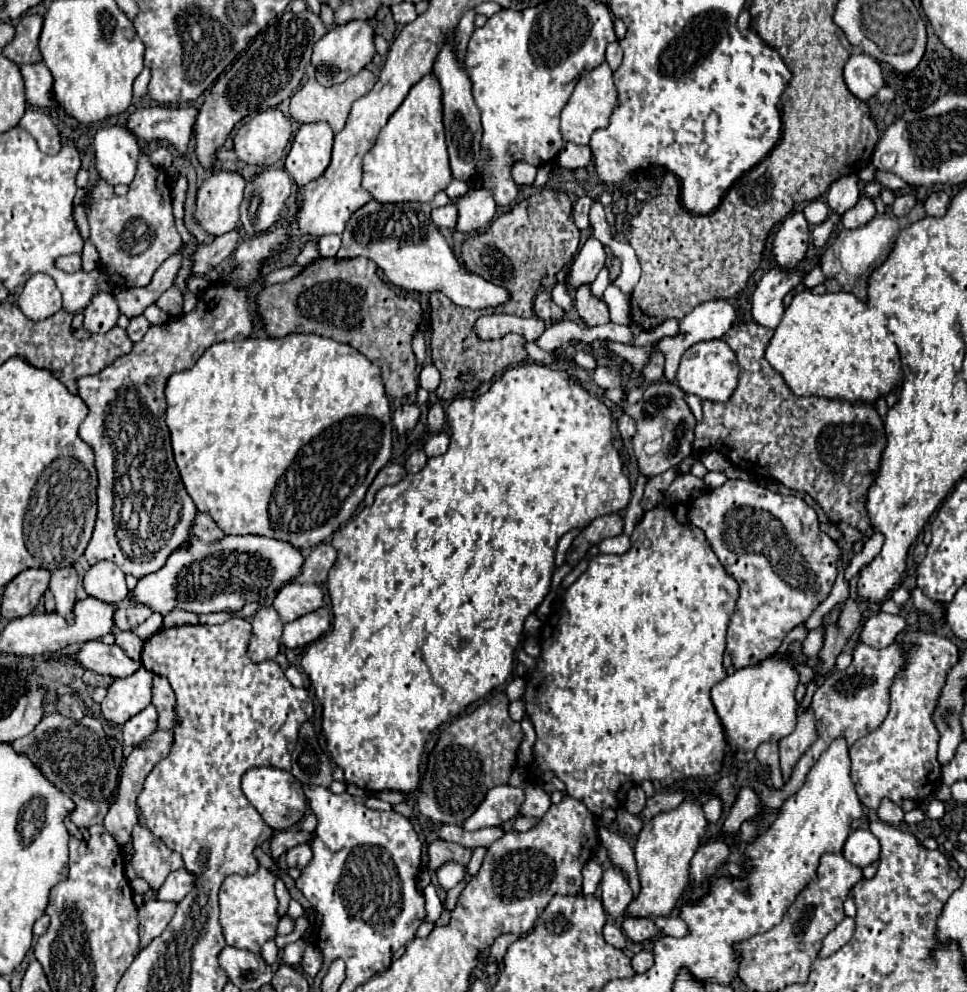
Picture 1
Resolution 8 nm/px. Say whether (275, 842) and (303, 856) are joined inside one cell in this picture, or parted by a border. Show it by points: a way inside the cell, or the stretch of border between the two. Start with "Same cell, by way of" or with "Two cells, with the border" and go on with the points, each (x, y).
Two cells, with the border (281, 861), (282, 857), (286, 854), (286, 851), (289, 851), (290, 849), (292, 849), (292, 847), (298, 846), (299, 844), (309, 842)

